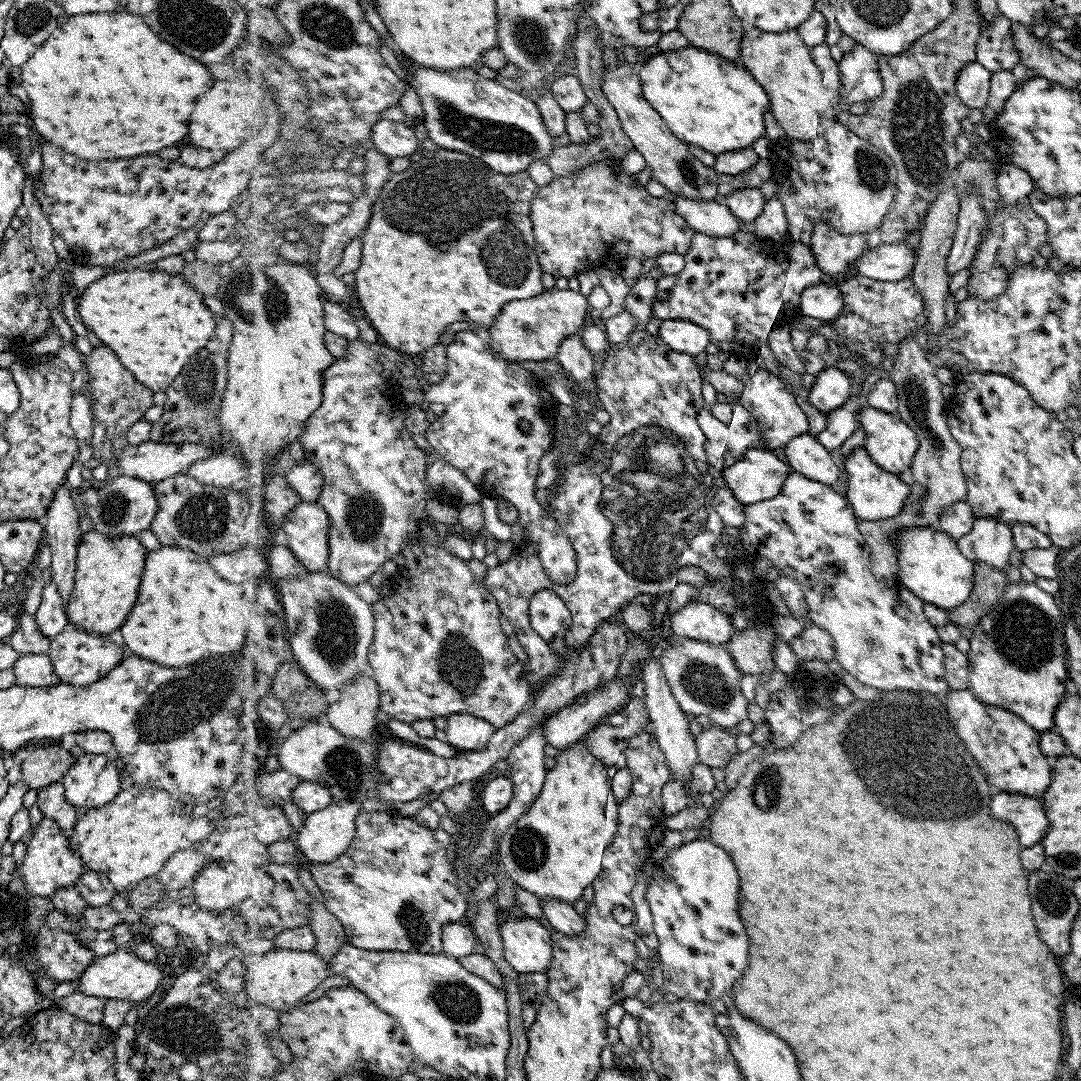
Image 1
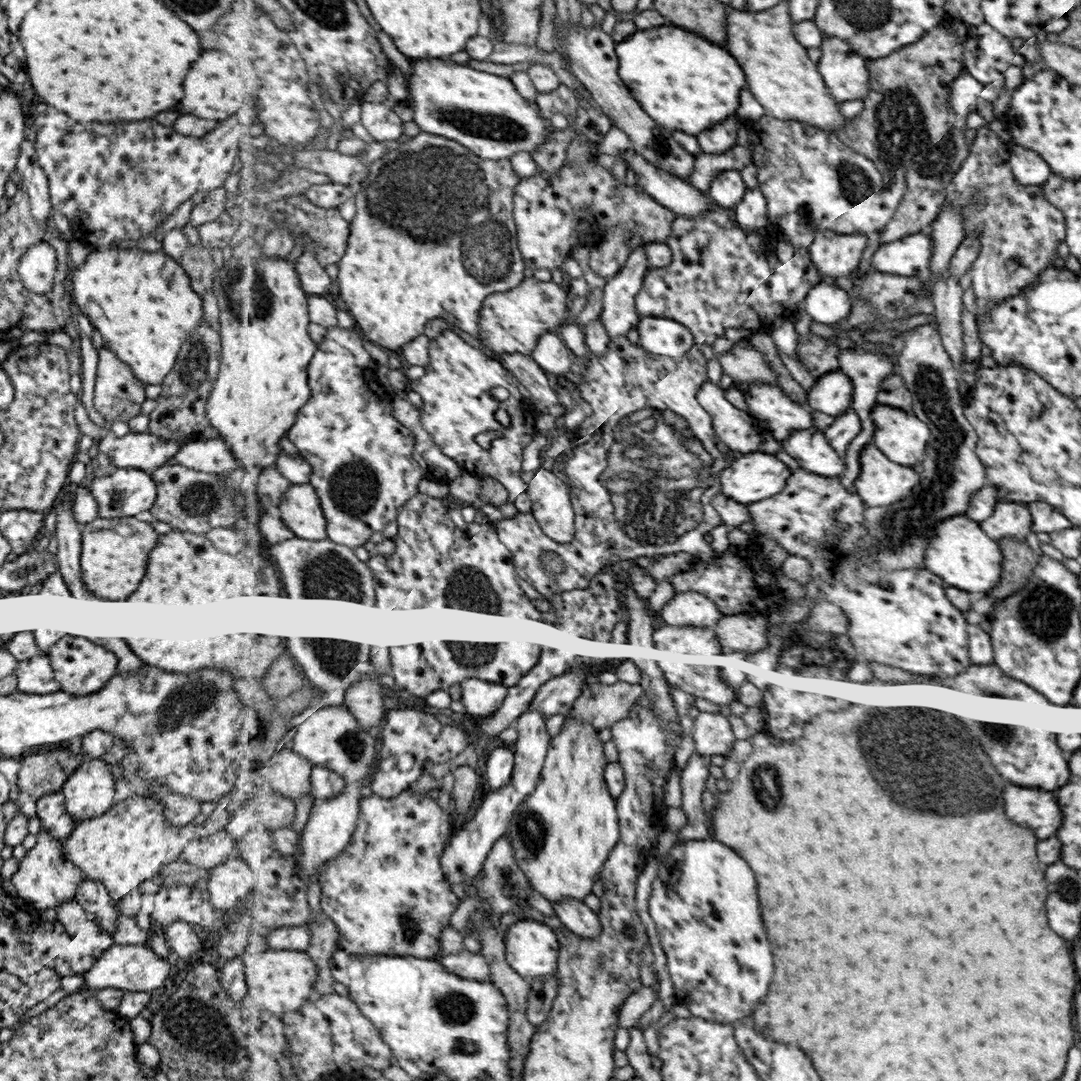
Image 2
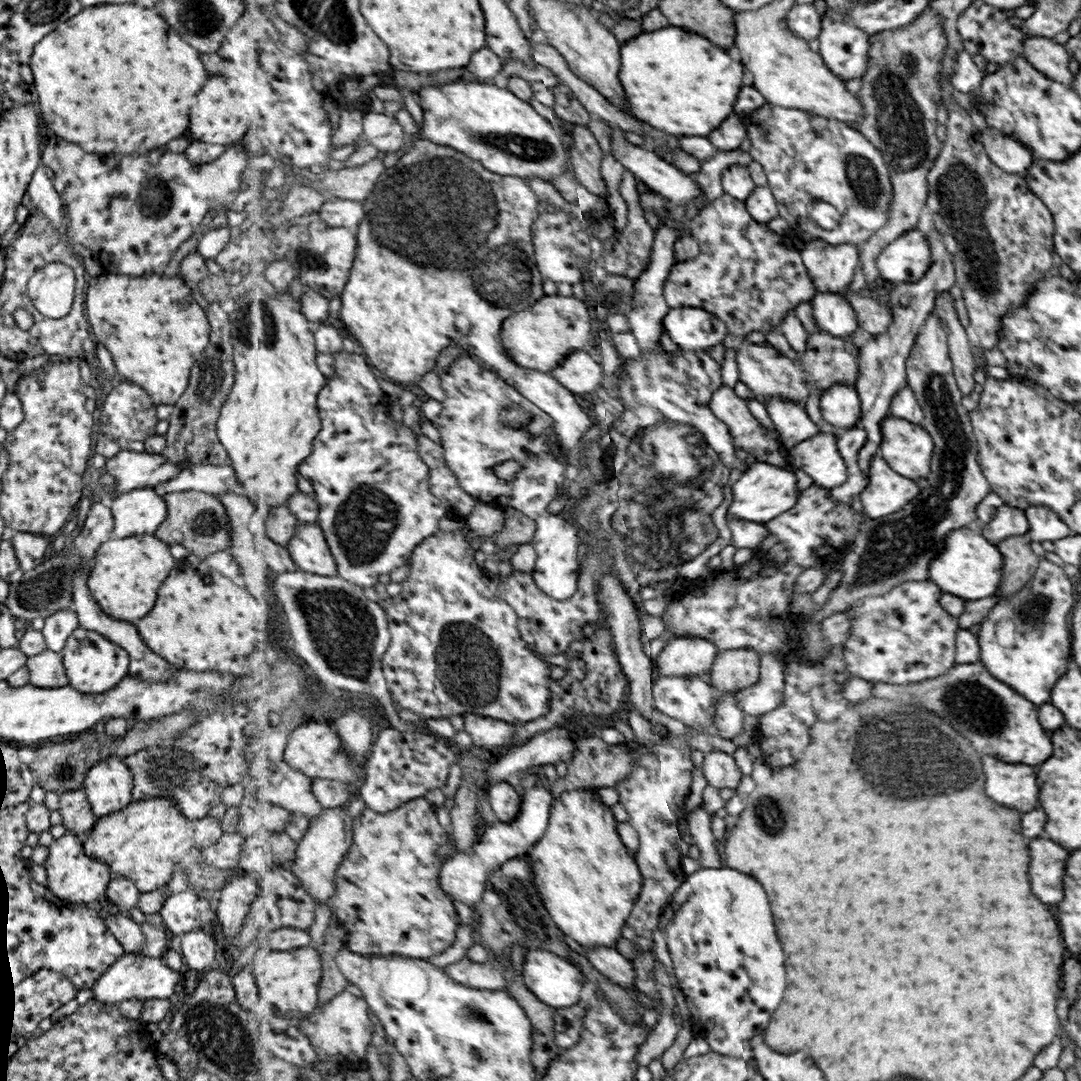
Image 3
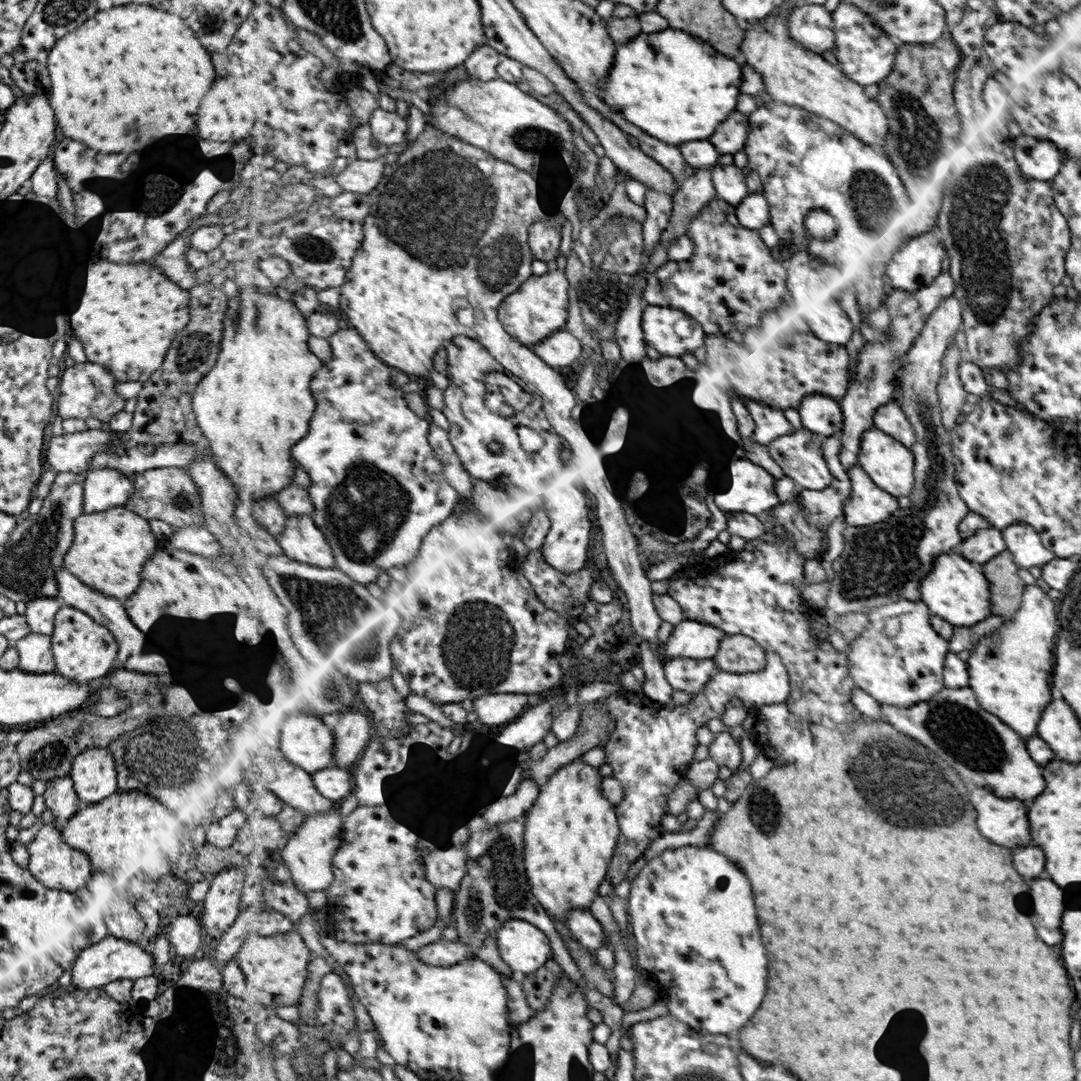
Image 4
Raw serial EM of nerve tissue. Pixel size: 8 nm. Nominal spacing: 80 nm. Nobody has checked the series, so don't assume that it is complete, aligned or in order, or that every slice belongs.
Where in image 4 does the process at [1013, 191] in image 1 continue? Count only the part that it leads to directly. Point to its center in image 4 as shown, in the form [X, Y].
[1039, 160]

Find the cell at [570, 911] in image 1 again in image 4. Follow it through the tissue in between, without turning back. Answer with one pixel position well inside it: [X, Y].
[585, 928]

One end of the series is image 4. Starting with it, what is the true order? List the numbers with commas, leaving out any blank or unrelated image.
4, 3, 2, 1

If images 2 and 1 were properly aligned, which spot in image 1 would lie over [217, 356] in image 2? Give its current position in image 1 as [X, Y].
[226, 365]

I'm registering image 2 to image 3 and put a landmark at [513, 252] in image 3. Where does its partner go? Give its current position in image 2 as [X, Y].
[499, 233]

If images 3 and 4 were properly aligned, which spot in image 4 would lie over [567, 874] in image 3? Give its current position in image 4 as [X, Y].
[551, 837]

